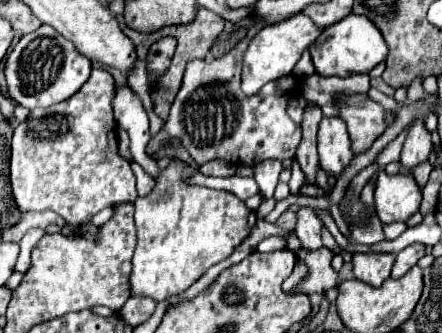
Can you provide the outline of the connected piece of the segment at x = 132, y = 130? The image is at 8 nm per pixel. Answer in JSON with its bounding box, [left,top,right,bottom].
[113,86,159,178]

